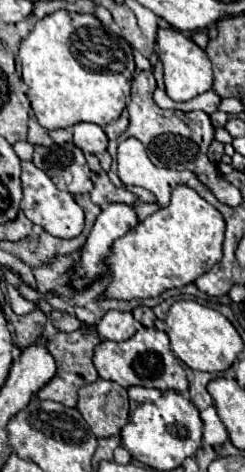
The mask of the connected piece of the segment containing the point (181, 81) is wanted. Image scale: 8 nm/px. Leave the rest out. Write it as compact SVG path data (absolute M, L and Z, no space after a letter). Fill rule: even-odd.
M159 28L159 32L157 32L157 56L159 56L163 70L165 70L165 90L173 100L185 102L185 100L191 100L191 98L211 90L213 68L211 68L209 56L205 54L205 50L201 50L195 42L191 42L179 30Z

